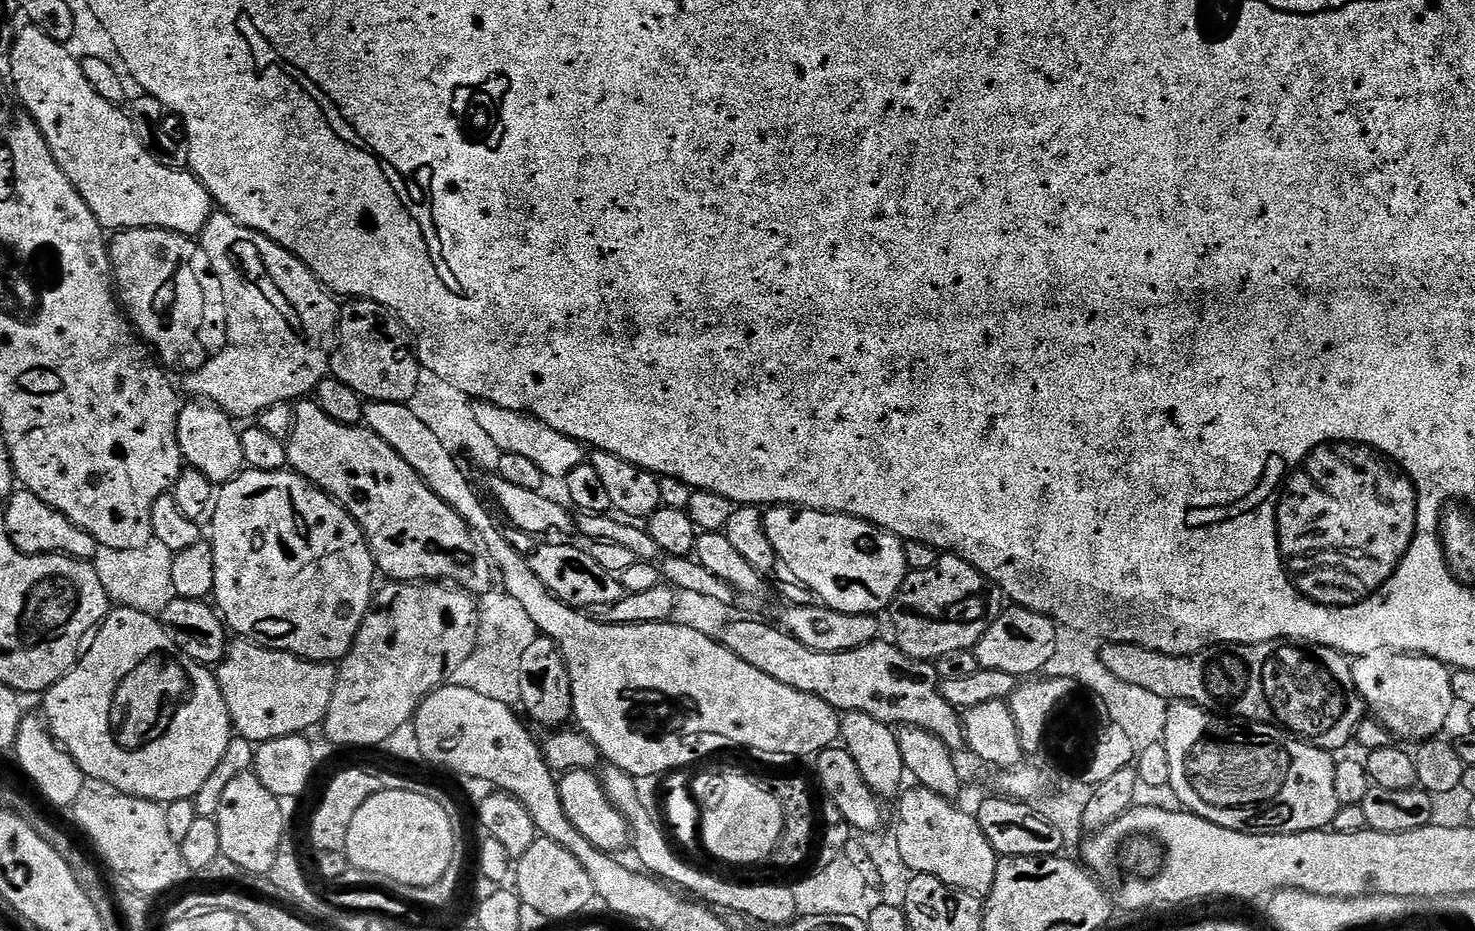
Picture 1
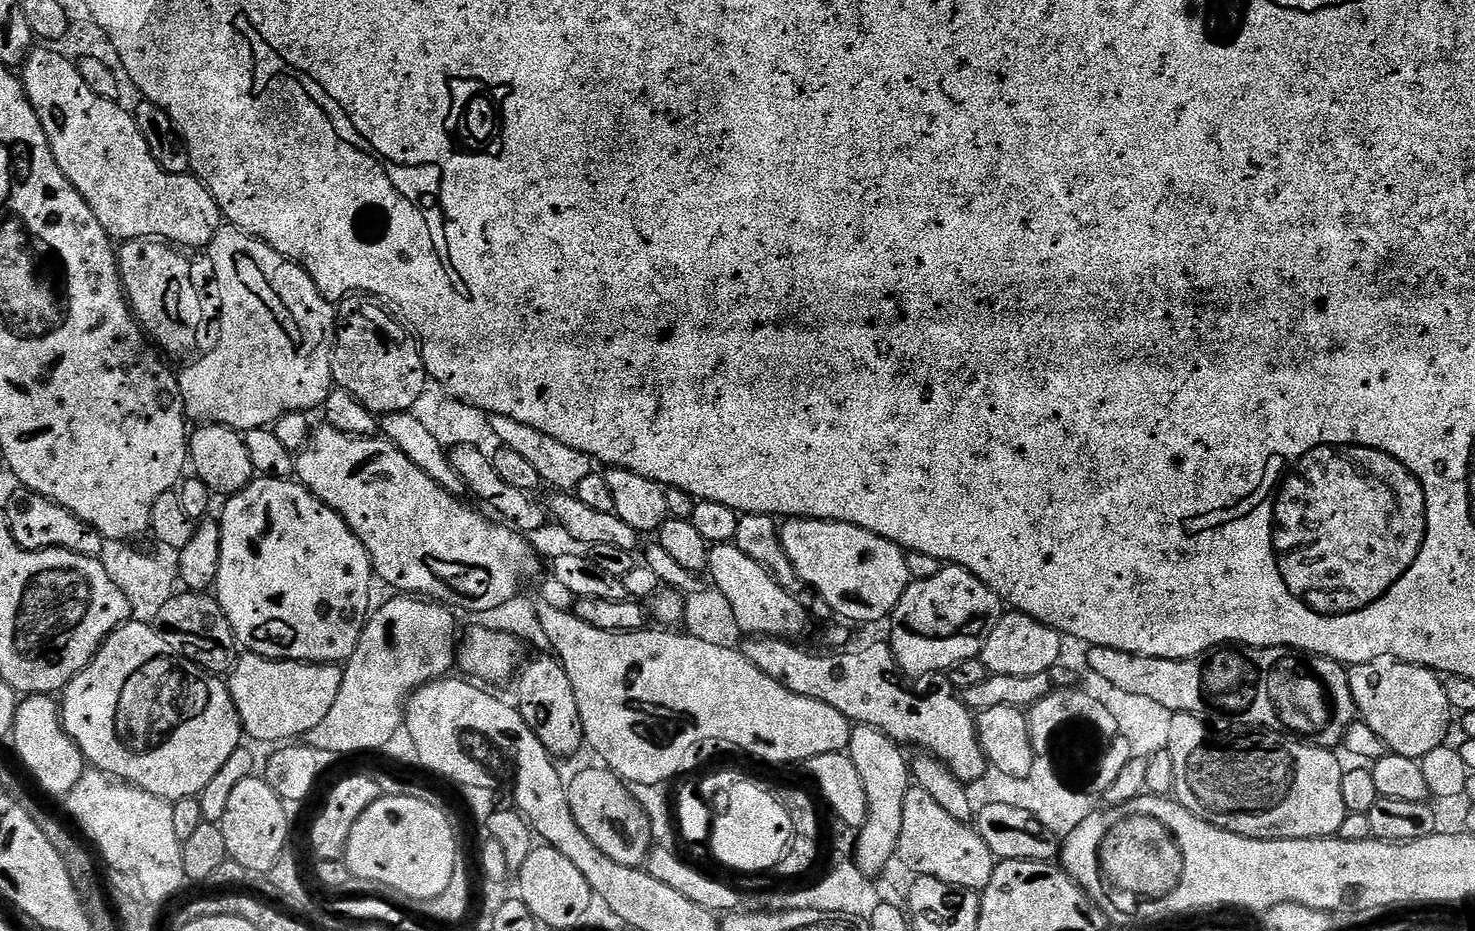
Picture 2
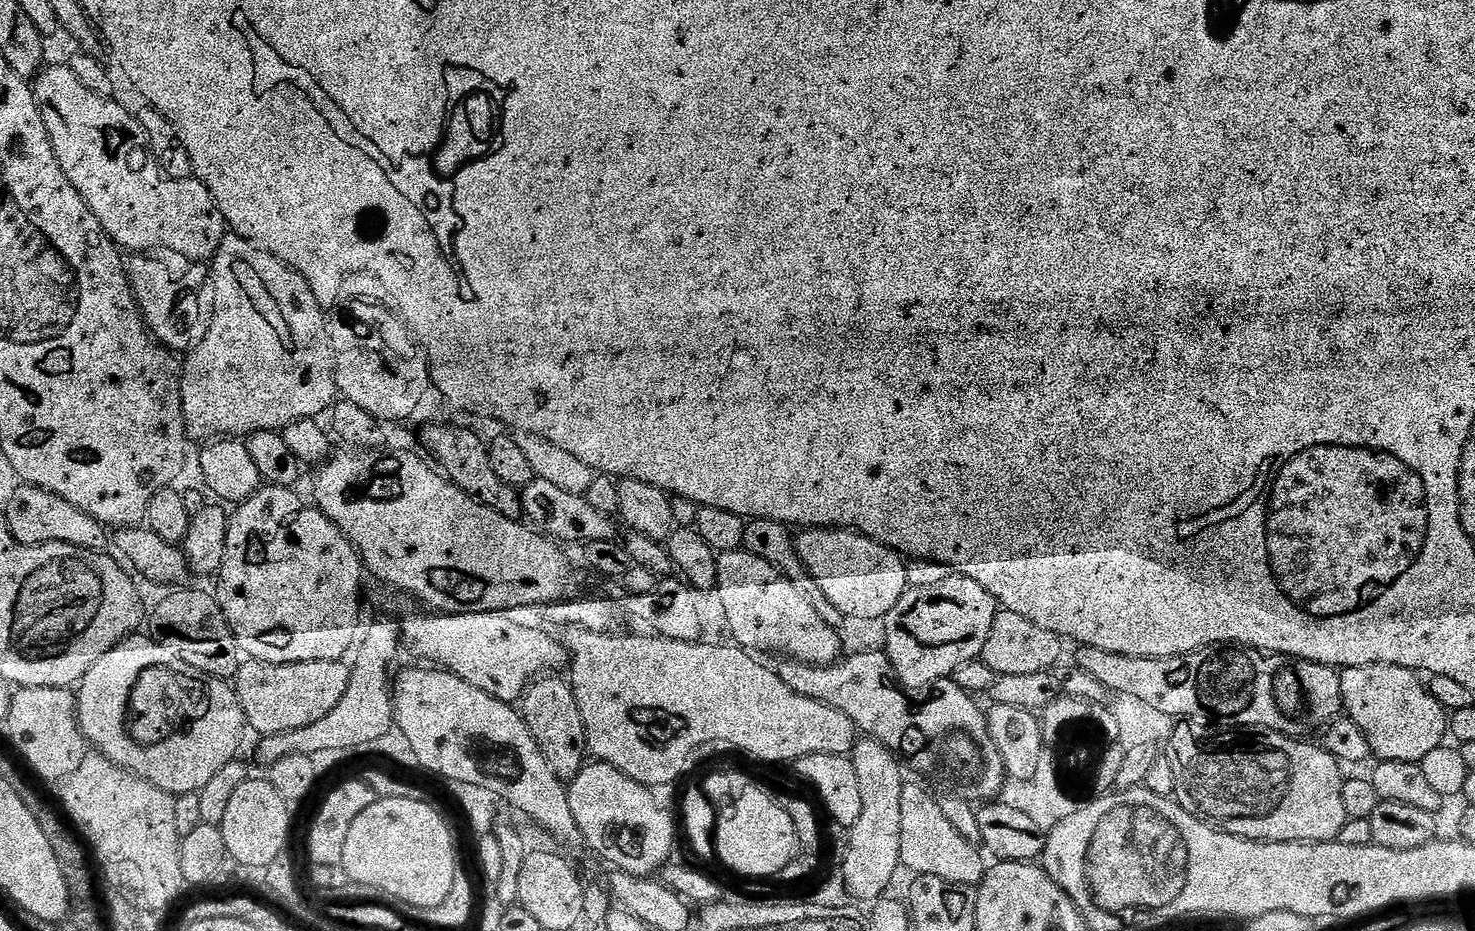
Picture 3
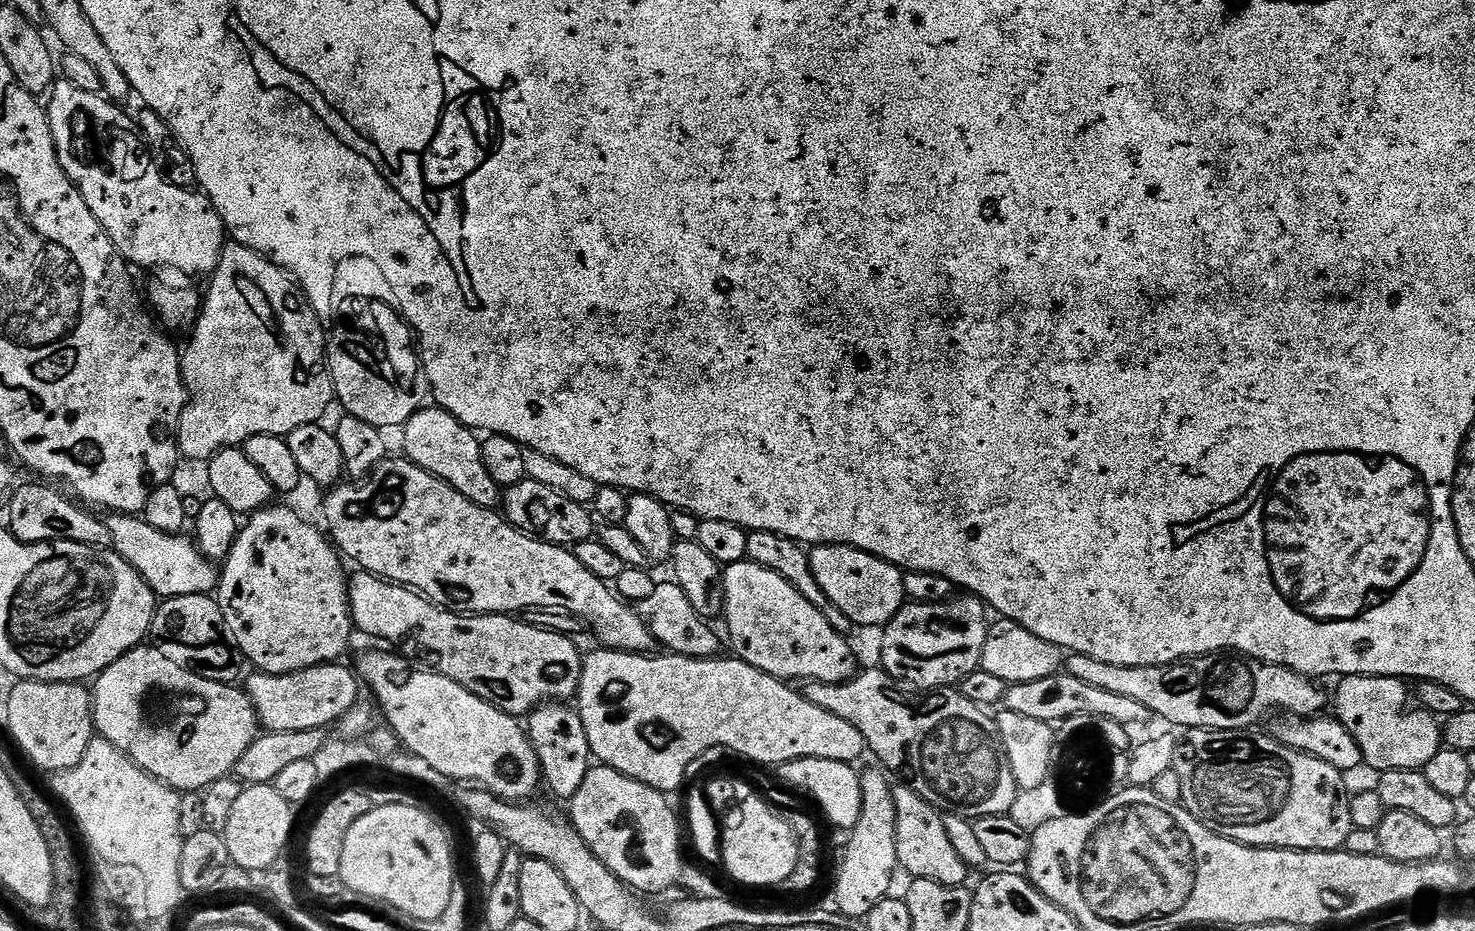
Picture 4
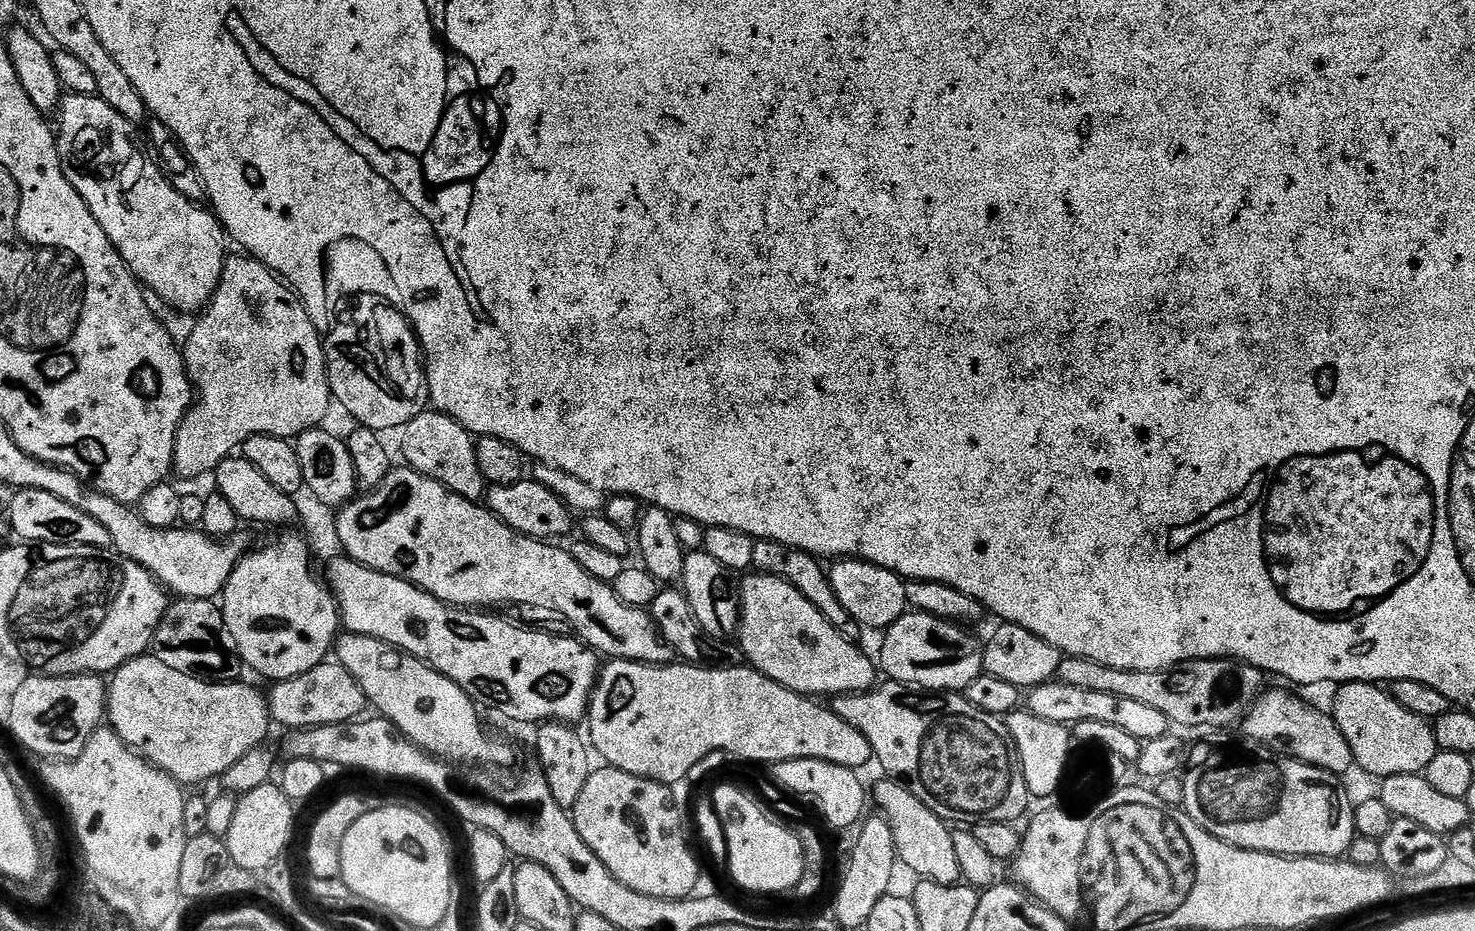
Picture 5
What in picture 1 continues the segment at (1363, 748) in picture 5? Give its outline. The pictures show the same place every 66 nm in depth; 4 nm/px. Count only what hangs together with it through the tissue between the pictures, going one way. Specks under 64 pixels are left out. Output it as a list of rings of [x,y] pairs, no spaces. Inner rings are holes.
[[[1371,652],[1352,660],[1352,673],[1356,689],[1364,699],[1367,711],[1384,729],[1391,732],[1397,741],[1416,740],[1423,742],[1439,737],[1457,707],[1456,695],[1452,689],[1453,669],[1429,656],[1417,656],[1411,652]]]

